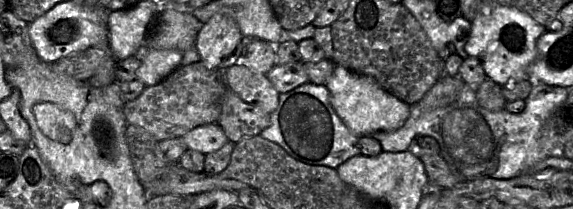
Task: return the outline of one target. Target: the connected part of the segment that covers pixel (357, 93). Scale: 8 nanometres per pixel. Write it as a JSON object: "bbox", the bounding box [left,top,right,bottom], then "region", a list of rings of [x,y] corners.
{"bbox":[325,65,411,136],"region":[[[335,65],[333,74],[325,84],[331,105],[349,130],[364,136],[377,131],[394,131],[407,120],[411,106],[385,91],[370,76],[360,75]]]}

